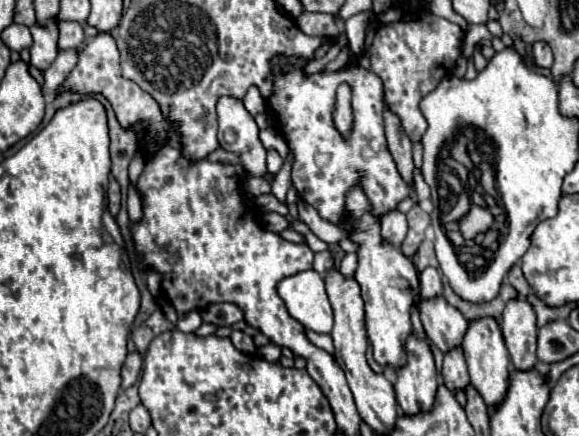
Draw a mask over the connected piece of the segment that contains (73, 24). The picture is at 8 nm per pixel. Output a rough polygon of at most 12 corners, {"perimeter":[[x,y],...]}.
{"perimeter":[[58,21],[60,51],[80,47],[84,27]]}

